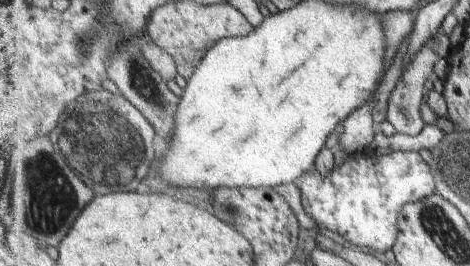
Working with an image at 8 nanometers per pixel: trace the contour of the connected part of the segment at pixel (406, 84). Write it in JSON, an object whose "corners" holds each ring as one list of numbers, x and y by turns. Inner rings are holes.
{"corners":[[428,40,427,44,425,44,421,52,408,66,407,71,404,72,397,82,397,86,392,91,388,101,387,120,391,121,397,127,398,132,411,136,419,136,425,130,428,122,425,120,422,111,423,100,425,100,425,90,427,90,429,76,433,74,435,64,439,60,441,60,441,56,433,50,432,42]]}

